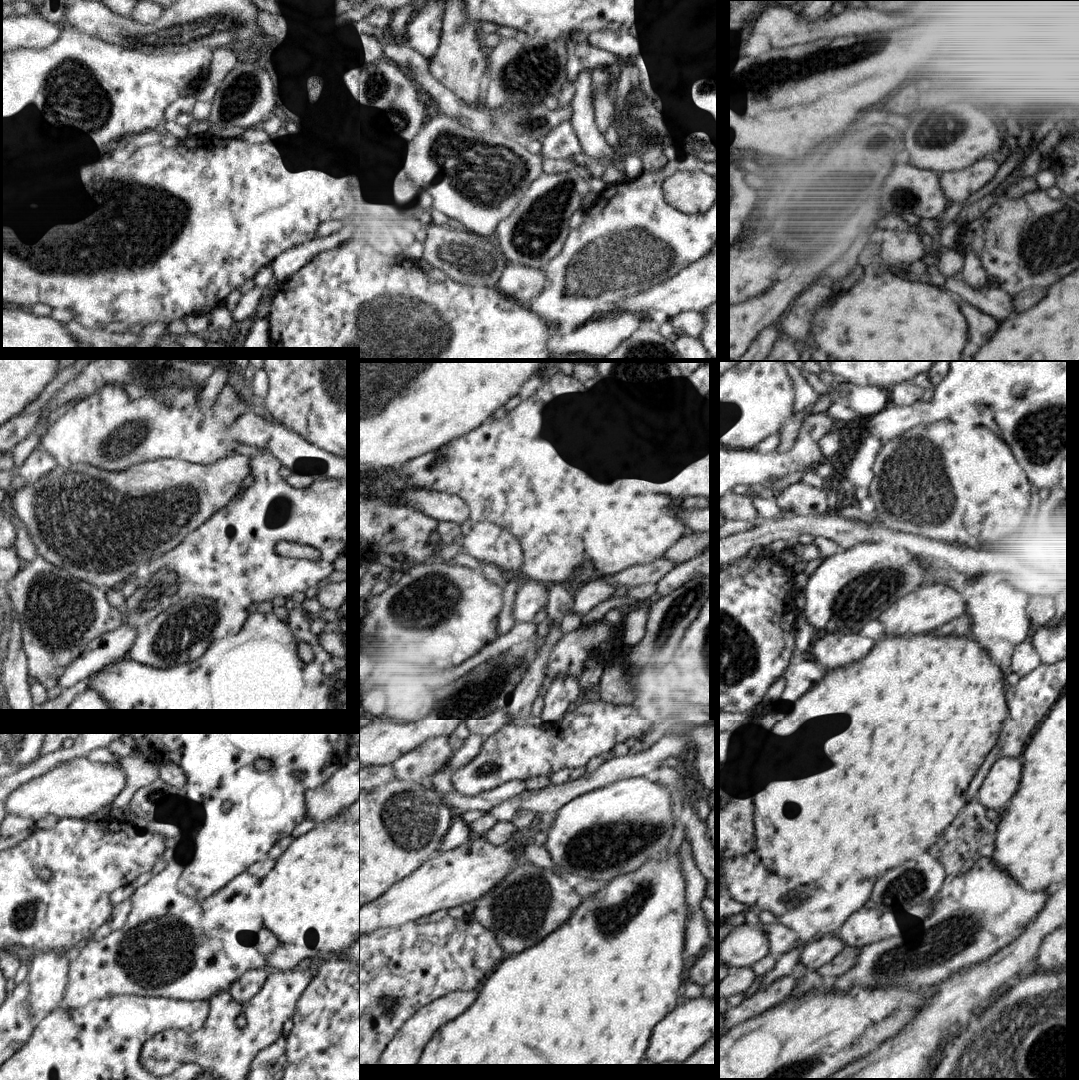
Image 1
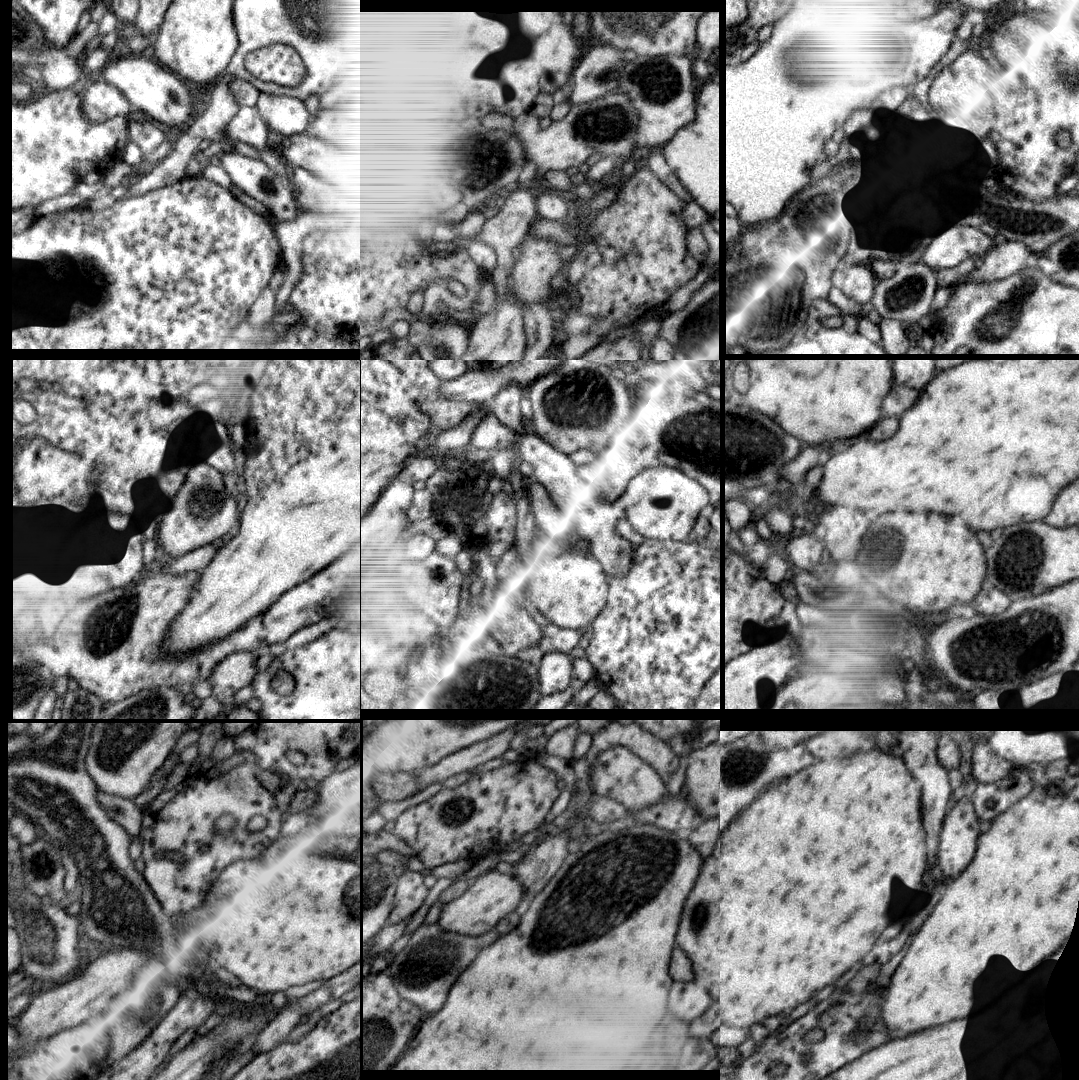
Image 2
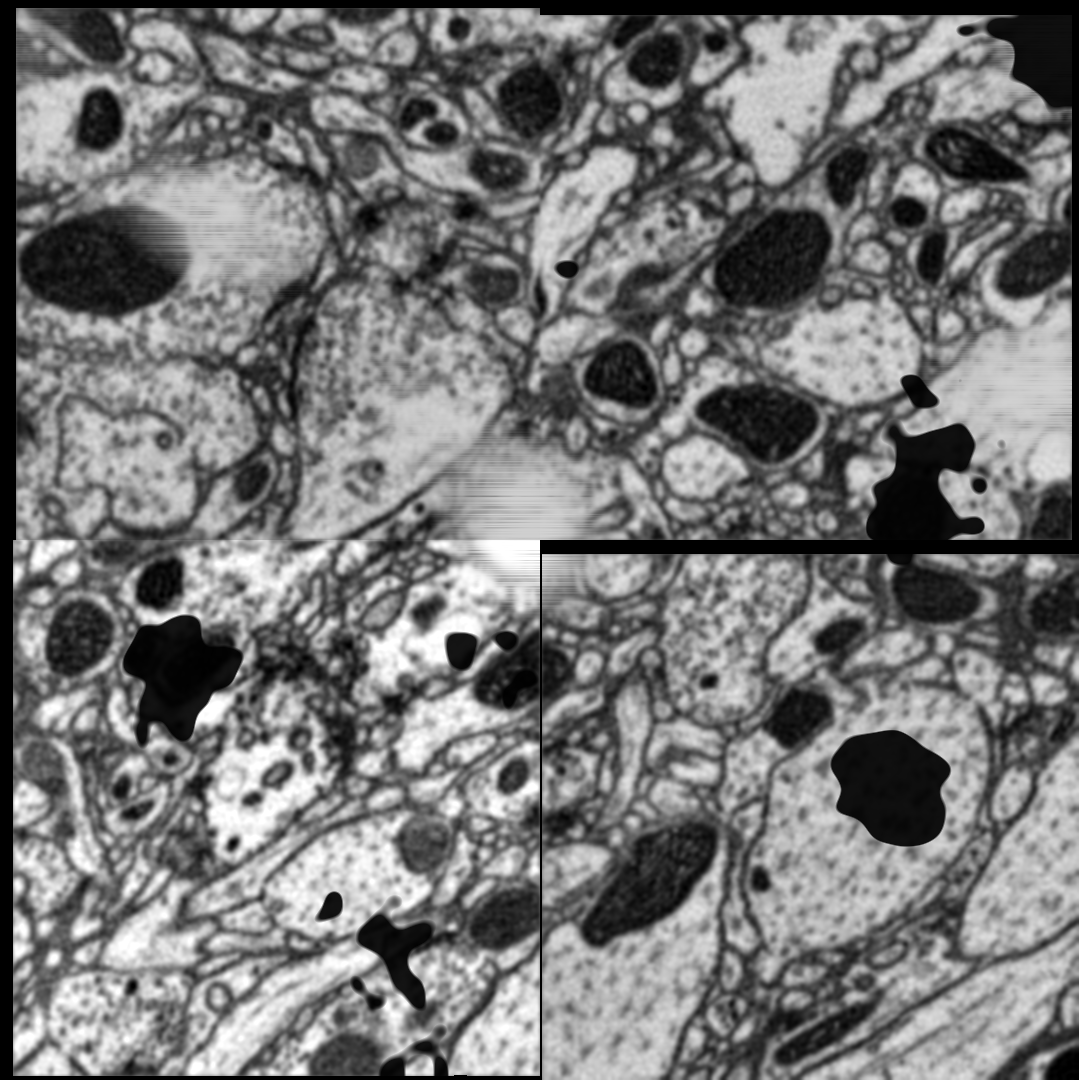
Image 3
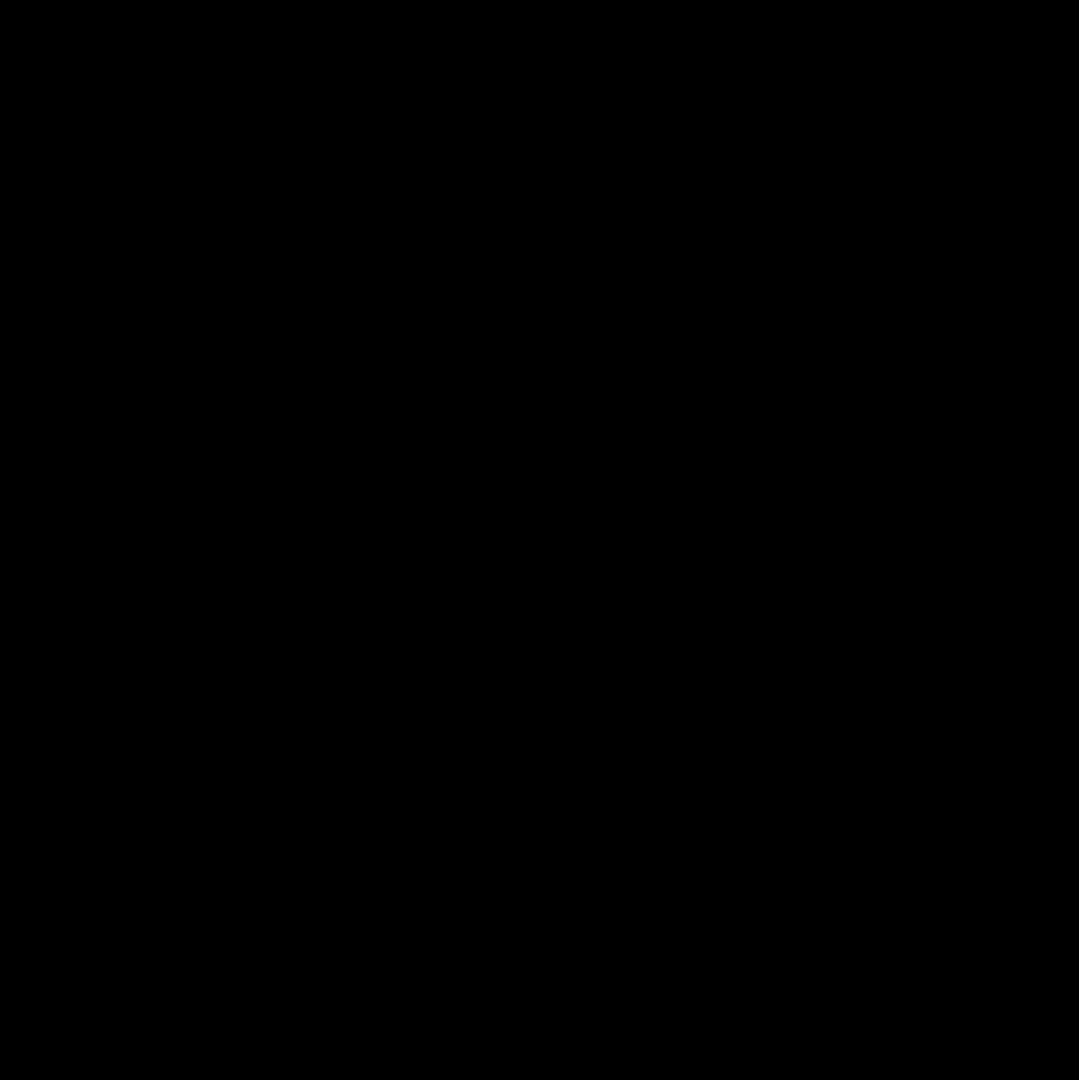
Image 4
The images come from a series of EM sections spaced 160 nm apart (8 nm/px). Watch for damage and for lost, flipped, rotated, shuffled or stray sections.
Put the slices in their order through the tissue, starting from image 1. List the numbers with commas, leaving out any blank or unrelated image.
1, 3, 2

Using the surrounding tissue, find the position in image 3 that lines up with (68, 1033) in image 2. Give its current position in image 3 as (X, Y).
(136, 985)

